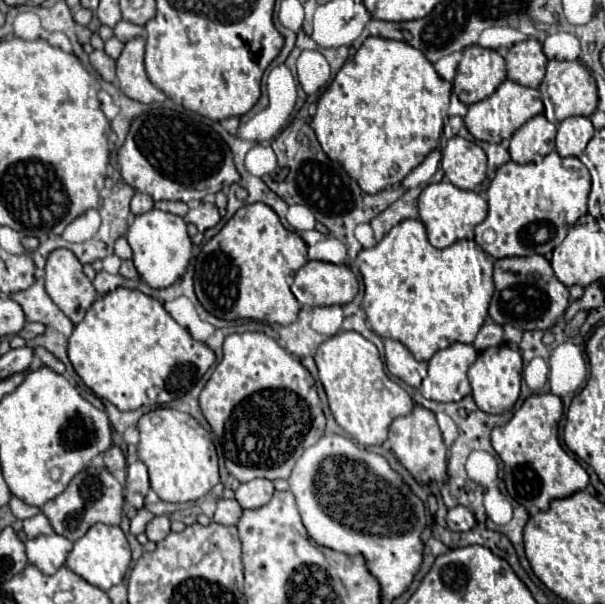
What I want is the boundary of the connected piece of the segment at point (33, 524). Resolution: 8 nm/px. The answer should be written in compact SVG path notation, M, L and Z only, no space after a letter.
M38 513L38 515L30 517L30 519L24 519L24 533L26 533L28 539L34 539L38 535L50 535L54 531L52 531L52 525L48 523L46 515Z

